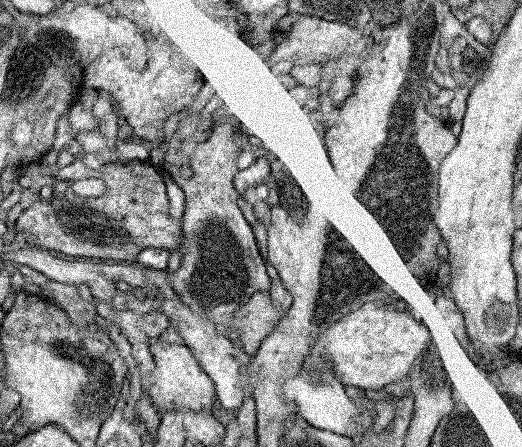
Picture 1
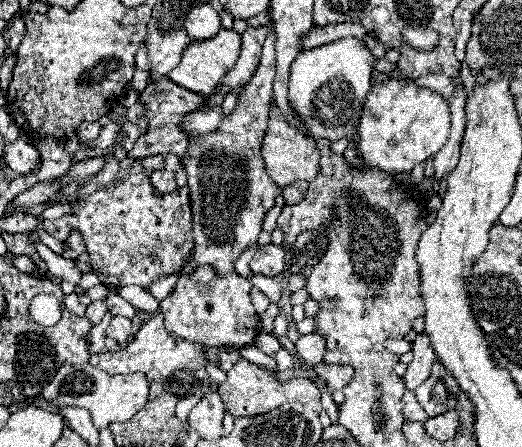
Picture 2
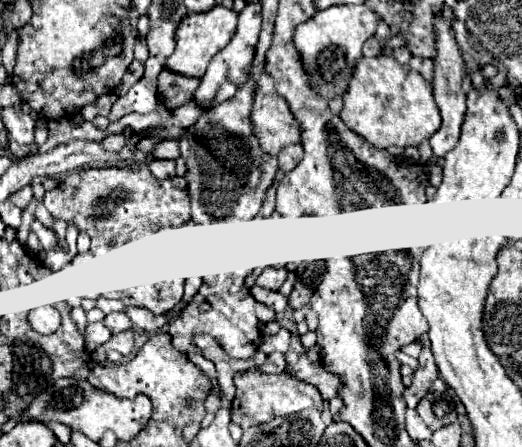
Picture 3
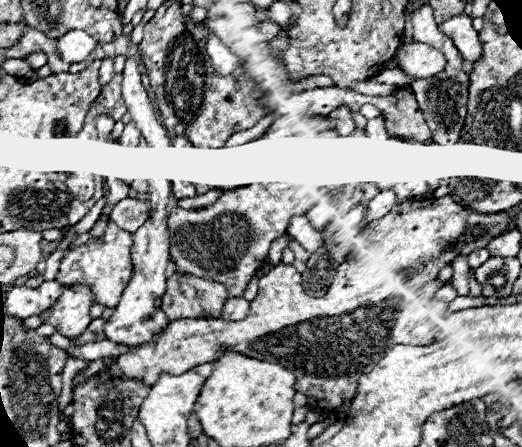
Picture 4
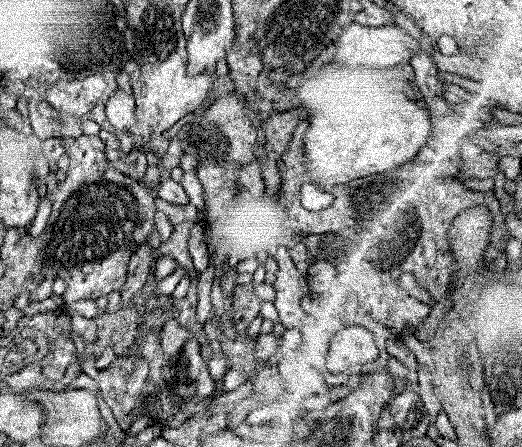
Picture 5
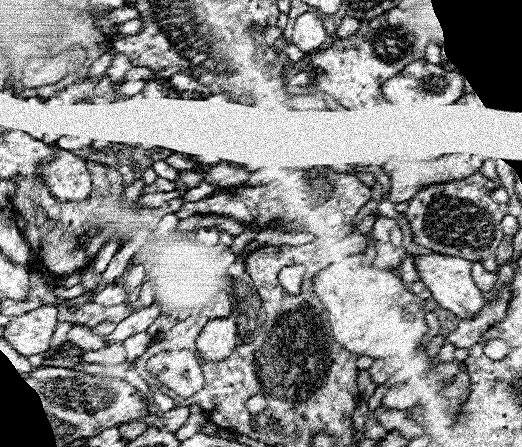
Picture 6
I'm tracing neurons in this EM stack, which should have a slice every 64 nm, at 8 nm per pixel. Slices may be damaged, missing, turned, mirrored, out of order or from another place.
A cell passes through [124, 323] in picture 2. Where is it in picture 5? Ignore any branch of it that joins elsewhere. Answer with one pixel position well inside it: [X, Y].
[139, 266]

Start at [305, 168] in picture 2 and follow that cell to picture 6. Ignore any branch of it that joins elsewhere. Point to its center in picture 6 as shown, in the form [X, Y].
[332, 200]

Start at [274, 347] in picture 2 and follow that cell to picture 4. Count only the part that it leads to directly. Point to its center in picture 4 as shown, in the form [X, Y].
[375, 129]

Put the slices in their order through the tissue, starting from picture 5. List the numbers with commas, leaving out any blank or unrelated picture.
5, 6, 4, 1, 3, 2

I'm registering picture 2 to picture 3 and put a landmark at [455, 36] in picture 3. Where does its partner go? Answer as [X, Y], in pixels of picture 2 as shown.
[465, 47]

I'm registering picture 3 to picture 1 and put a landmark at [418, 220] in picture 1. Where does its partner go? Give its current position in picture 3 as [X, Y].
[407, 253]

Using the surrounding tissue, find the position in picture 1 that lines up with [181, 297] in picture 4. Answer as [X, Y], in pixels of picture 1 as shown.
[243, 332]

